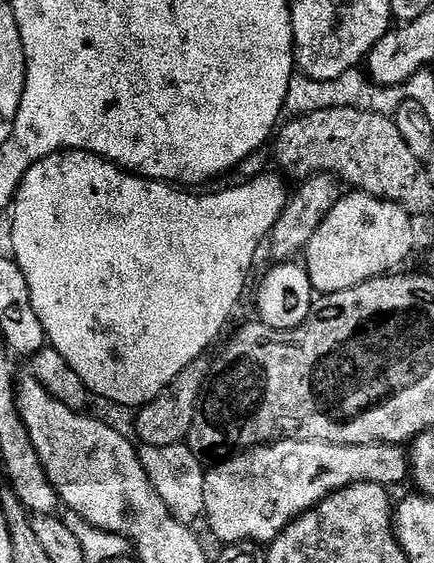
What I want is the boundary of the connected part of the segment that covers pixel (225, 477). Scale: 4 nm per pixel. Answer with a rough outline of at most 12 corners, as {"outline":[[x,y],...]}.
{"outline":[[282,440],[205,475],[221,544],[274,542],[353,482],[410,477],[401,444]]}

